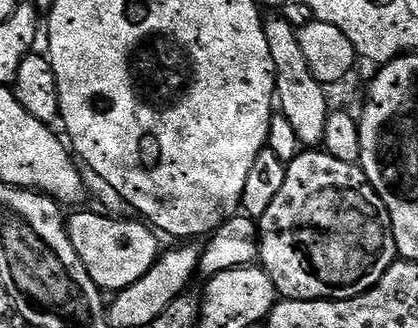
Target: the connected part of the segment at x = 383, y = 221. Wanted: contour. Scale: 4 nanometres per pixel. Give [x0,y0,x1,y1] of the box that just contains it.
[241,150,397,300]

